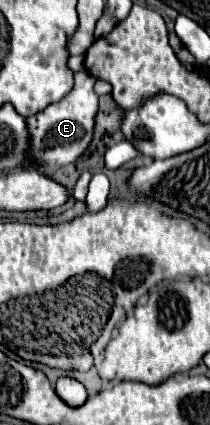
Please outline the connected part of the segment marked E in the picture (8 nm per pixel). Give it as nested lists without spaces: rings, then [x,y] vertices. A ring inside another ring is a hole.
[[[83,70],[74,76],[73,88],[69,92],[69,96],[61,98],[55,104],[49,104],[43,112],[29,116],[27,118],[27,126],[31,132],[31,154],[35,158],[35,166],[39,172],[45,170],[55,170],[63,164],[71,164],[77,158],[81,158],[91,140],[93,140],[93,128],[95,128],[95,116],[99,110],[99,98],[93,92],[93,84],[95,78]]]

